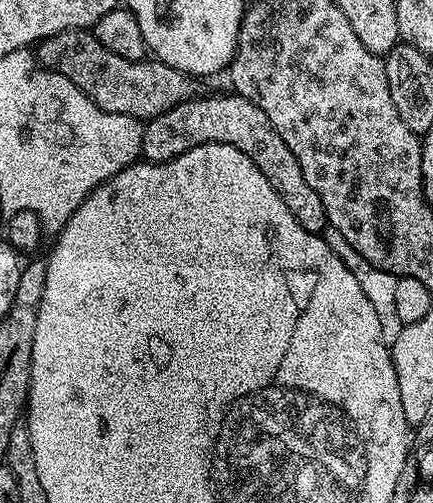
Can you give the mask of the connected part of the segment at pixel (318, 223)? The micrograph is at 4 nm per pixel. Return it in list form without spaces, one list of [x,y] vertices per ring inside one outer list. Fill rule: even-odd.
[[[234,92],[215,94],[212,98],[200,96],[190,98],[188,102],[169,108],[161,116],[150,119],[143,127],[142,157],[149,162],[168,162],[181,156],[189,147],[199,146],[202,142],[220,142],[233,144],[233,148],[241,148],[257,168],[261,168],[265,180],[273,184],[277,196],[285,200],[285,208],[293,212],[297,224],[309,232],[319,234],[328,225],[325,204],[321,204],[321,196],[309,188],[305,176],[301,172],[301,164],[297,164],[297,156],[289,152],[289,144],[277,136],[273,124],[249,100]]]

